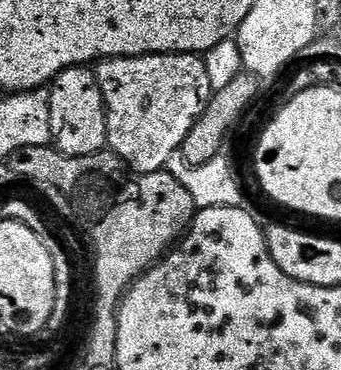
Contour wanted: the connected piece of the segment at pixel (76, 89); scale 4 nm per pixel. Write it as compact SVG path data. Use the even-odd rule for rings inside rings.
M91 66L71 67L52 80L50 129L56 150L67 155L93 155L108 147L108 111L104 108L104 94Z

